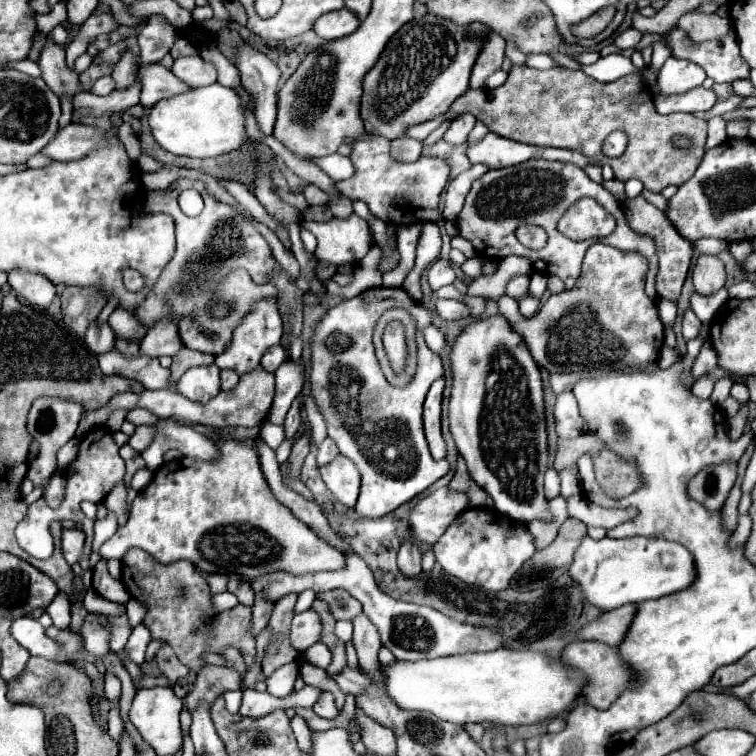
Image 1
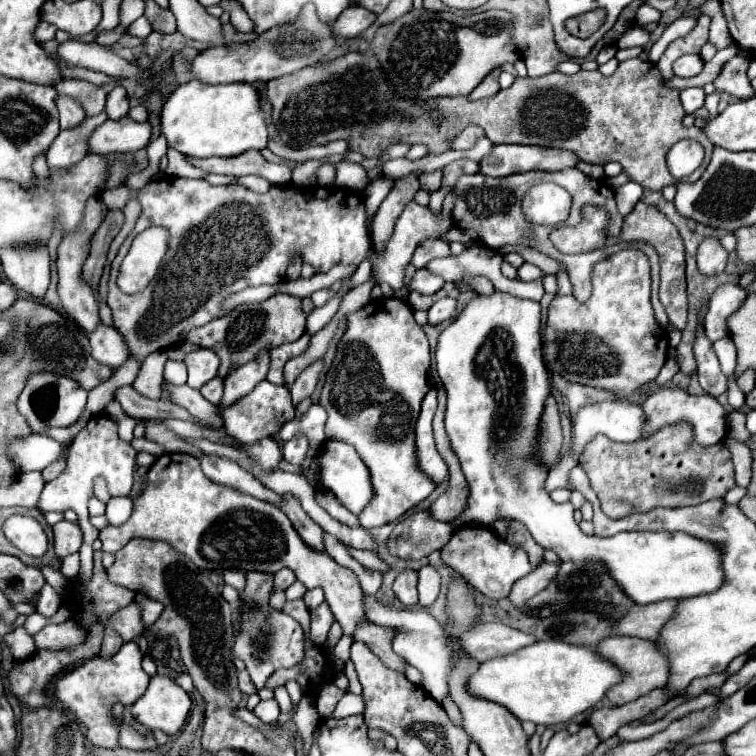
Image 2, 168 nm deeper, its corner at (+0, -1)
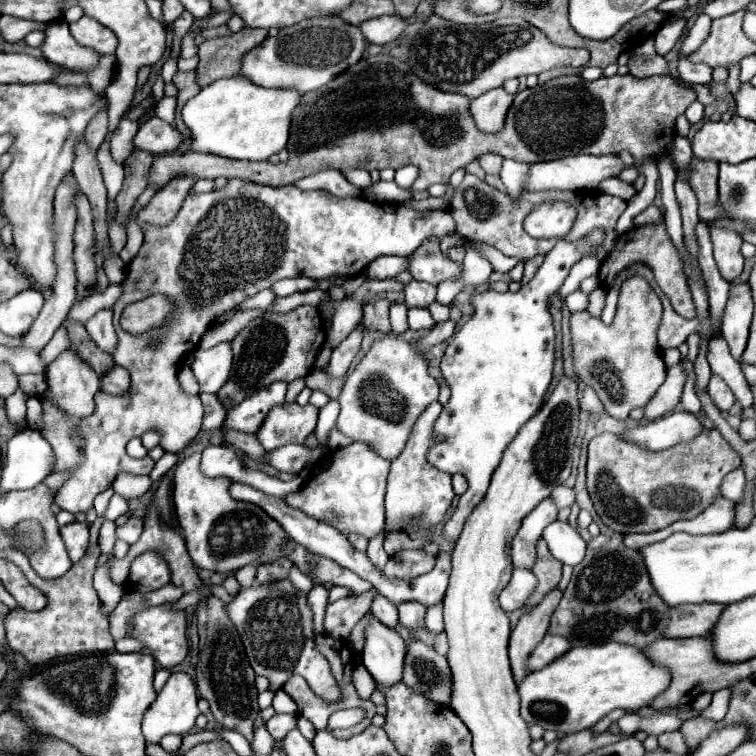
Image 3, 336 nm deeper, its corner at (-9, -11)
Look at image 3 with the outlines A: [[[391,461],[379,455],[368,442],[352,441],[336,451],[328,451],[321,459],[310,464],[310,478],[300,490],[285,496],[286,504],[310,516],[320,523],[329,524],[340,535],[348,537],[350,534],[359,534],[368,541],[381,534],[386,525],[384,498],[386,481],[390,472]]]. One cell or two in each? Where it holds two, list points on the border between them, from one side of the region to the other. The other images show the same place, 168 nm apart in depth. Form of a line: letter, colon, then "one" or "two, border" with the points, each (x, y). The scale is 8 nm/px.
A: one

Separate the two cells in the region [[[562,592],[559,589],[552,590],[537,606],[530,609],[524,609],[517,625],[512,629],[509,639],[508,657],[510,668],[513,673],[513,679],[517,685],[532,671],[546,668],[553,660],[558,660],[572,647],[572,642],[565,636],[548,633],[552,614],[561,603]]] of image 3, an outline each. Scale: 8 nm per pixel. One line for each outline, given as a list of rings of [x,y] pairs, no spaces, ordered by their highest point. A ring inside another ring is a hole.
[[[552,590],[537,606],[524,609],[517,625],[512,629],[509,639],[508,657],[513,679],[517,685],[532,672],[527,662],[531,653],[538,647],[540,641],[550,629],[552,614],[561,603],[562,592]]]
[[[547,633],[543,641],[540,641],[535,651],[531,653],[527,662],[528,668],[532,671],[546,668],[553,663],[553,660],[558,660],[560,656],[568,652],[571,647],[572,642],[565,636]]]

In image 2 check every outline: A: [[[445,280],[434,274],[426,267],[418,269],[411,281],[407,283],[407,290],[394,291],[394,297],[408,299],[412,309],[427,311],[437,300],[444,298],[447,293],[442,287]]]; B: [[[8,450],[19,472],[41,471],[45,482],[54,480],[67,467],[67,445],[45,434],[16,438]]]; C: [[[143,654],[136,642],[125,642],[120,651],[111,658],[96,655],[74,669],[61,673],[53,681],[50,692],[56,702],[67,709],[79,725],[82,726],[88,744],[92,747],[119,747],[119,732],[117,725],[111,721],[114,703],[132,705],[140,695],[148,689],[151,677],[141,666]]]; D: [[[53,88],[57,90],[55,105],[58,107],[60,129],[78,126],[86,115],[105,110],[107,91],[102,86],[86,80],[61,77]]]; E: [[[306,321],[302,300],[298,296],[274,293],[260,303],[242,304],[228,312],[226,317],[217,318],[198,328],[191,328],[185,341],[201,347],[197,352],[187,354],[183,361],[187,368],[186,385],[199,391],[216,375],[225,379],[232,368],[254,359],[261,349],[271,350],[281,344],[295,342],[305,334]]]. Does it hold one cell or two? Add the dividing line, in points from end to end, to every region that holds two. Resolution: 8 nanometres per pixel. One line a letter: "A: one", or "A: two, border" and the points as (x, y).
A: two, border (441, 288), (430, 294), (413, 290), (408, 295), (408, 298)
B: two, border (65, 451), (58, 460), (41, 471)
C: one
D: two, border (57, 95), (69, 94), (75, 97), (86, 114)
E: two, border (201, 347), (209, 349), (218, 359), (218, 374)

